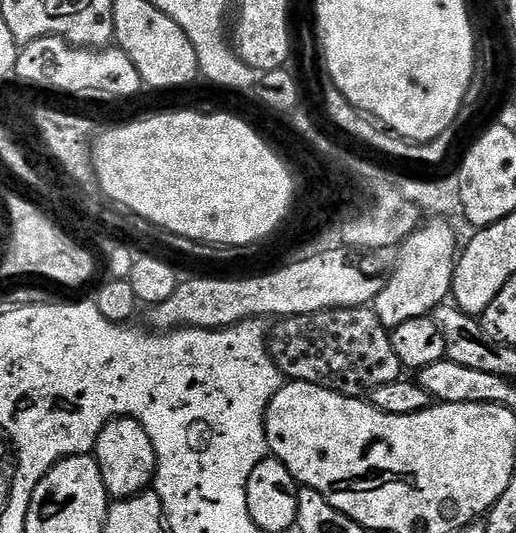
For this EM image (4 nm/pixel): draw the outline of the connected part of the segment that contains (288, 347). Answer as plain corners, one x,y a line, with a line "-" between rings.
357,307
355,309
335,309
335,310
322,310
317,314
303,314
294,315
286,319
278,321
277,326
270,329
269,332
269,354
273,358
273,362
278,368
280,368
281,373
284,377
291,379
292,381
313,383
317,387
325,387
329,391
339,392
341,395
347,395
349,398
363,398
372,395
375,388
383,387
385,384
391,384
397,382
403,374
403,367
398,356
395,354
394,348
391,346
390,342
390,331
379,320
376,313
374,313
372,307

